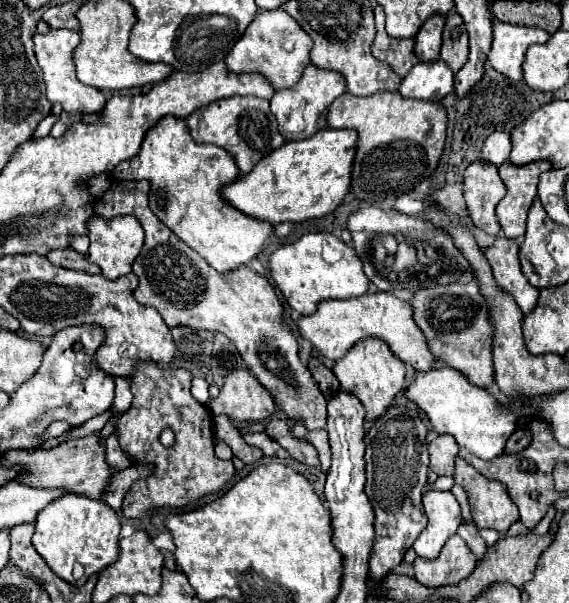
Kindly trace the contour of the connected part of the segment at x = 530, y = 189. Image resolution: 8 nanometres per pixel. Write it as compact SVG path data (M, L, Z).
M534 161L528 165L500 165L500 177L506 185L506 197L496 205L496 217L508 239L526 233L526 215L536 199L536 185L540 173L552 169L550 161Z

